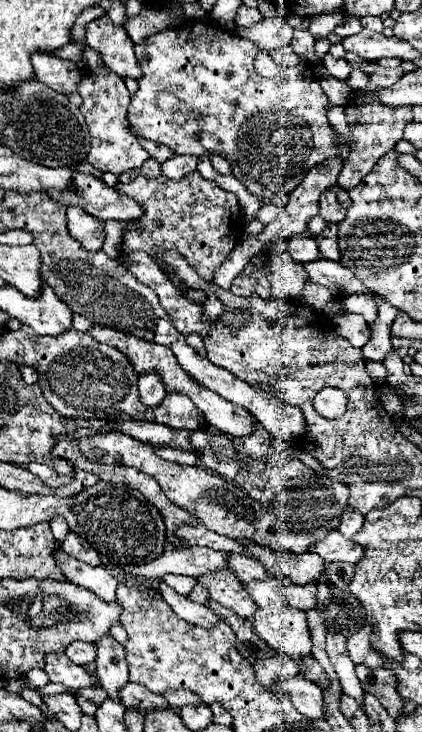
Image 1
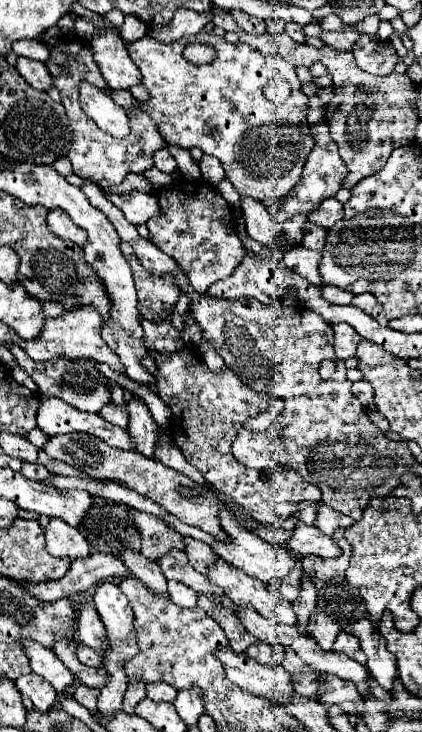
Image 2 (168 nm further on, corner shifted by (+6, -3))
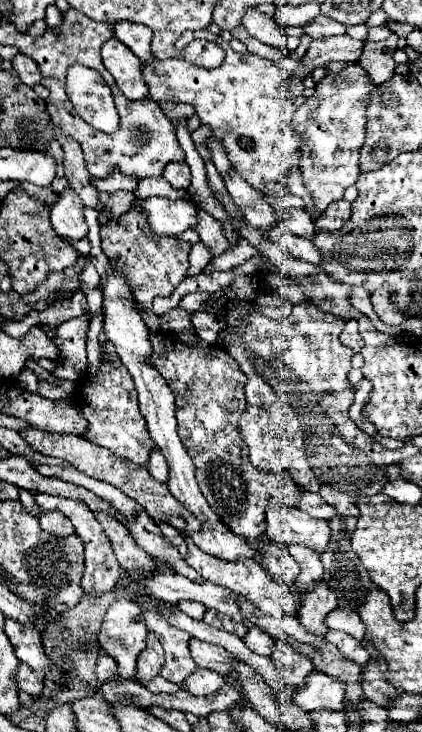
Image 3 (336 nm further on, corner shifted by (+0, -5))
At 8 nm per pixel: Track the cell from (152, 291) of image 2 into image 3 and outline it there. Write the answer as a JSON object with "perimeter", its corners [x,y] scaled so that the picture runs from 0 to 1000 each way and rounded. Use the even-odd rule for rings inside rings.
{"perimeter":[[[308,284],[275,303],[256,303],[237,311],[242,342],[275,358],[275,366],[294,372],[322,413],[336,421],[360,421],[365,404],[403,404],[412,393],[441,380],[445,347],[455,333],[427,331],[408,322],[374,322],[360,317],[346,292],[332,284]]]}

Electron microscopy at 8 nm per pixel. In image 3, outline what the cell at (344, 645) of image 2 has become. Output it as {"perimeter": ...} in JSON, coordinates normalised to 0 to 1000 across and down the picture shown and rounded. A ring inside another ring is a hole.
{"perimeter":[[[782,861],[782,863],[773,863],[777,869],[768,869],[777,877],[787,877],[806,891],[810,891],[810,896],[815,899],[825,899],[825,902],[834,902],[834,904],[844,904],[844,907],[863,907],[863,904],[872,904],[872,899],[877,899],[877,893],[867,891],[867,885],[844,874],[844,872],[834,872],[829,866],[815,866],[815,863],[796,863],[796,861]]]}

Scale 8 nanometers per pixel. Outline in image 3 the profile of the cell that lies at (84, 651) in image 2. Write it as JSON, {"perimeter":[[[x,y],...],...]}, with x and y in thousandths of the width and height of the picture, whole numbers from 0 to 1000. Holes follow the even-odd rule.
{"perimeter":[[[256,893],[232,896],[227,921],[232,921],[232,929],[237,929],[237,932],[275,929],[275,926],[280,926],[280,907],[275,907],[275,902],[270,902],[265,896],[256,896]]]}

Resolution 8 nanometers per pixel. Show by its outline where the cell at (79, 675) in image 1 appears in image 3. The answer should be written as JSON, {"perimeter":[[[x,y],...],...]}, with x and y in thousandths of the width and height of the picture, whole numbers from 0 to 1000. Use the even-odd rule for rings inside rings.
{"perimeter":[[[14,844],[9,863],[24,872],[47,904],[62,904],[76,915],[118,915],[114,896],[100,885],[95,863],[85,852],[76,852],[76,847],[62,852],[47,852],[33,844]]]}

